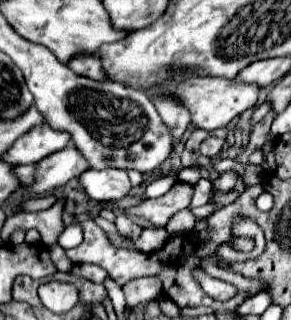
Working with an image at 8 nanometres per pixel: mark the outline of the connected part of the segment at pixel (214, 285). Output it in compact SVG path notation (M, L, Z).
M201 266L193 268L193 278L195 278L197 284L203 288L203 292L205 292L207 296L211 296L213 300L227 301L236 294L236 290L233 286L209 276Z

